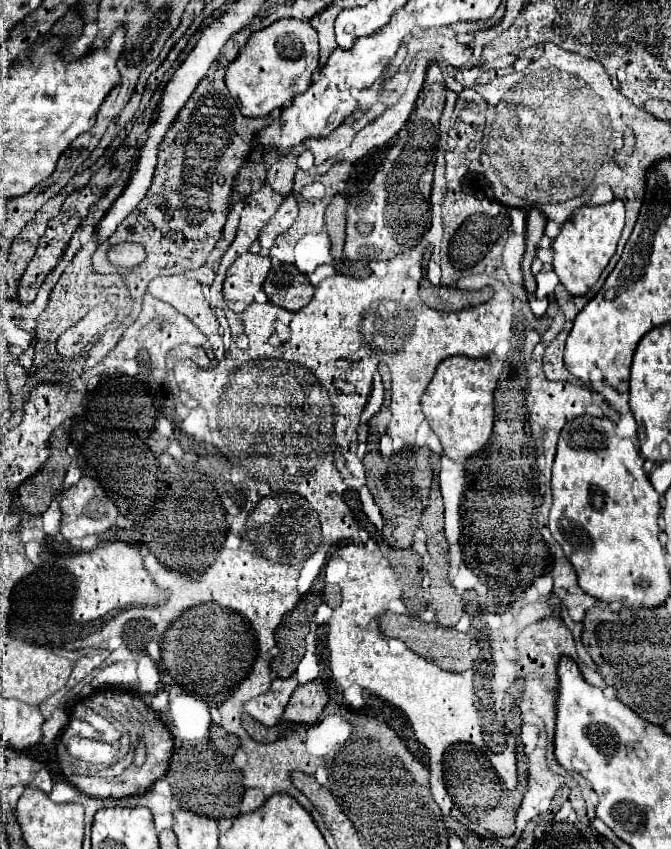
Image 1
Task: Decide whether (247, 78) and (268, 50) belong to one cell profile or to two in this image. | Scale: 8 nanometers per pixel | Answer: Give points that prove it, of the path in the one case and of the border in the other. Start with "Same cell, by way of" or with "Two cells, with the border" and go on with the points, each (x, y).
Same cell, by way of (253, 69)

